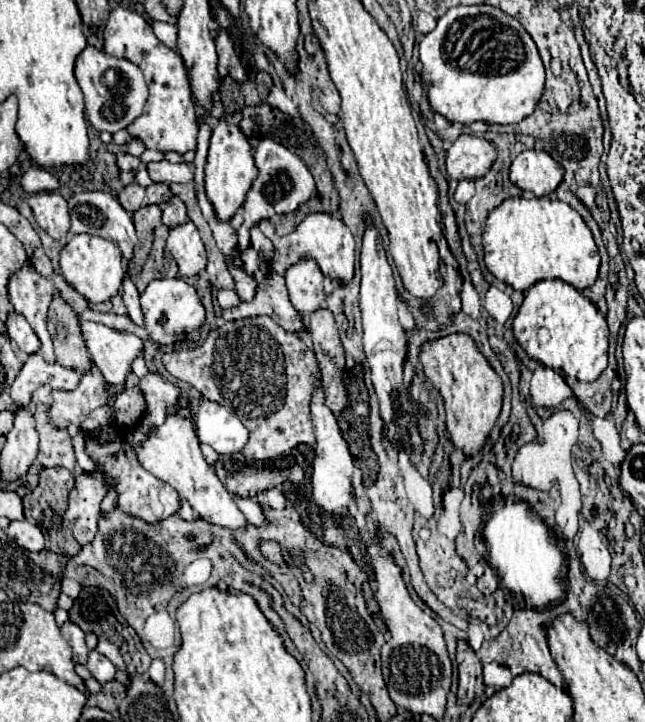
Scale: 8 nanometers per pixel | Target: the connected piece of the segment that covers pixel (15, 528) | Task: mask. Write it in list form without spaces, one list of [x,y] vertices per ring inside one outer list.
[[[11,521],[11,525],[5,531],[19,547],[29,551],[43,551],[45,539],[39,527],[31,525],[29,521]]]

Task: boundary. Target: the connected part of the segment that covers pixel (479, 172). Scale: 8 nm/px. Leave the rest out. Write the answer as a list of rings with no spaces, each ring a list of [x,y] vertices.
[[[461,135],[447,151],[447,173],[449,177],[479,179],[489,173],[495,163],[495,147],[475,135]]]

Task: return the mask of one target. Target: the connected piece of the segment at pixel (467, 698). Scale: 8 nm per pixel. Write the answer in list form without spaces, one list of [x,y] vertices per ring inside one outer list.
[[[457,641],[457,669],[459,669],[459,691],[457,703],[471,705],[477,697],[483,695],[483,673],[481,661],[475,651],[467,645],[467,641]]]

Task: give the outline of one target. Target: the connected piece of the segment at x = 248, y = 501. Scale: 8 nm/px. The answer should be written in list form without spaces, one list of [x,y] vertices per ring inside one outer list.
[[[235,495],[233,499],[235,499],[235,503],[237,503],[239,511],[245,515],[245,519],[247,519],[249,523],[255,523],[255,525],[263,525],[265,517],[263,517],[261,505],[259,505],[255,499],[251,499],[251,497],[239,497],[239,495]]]

